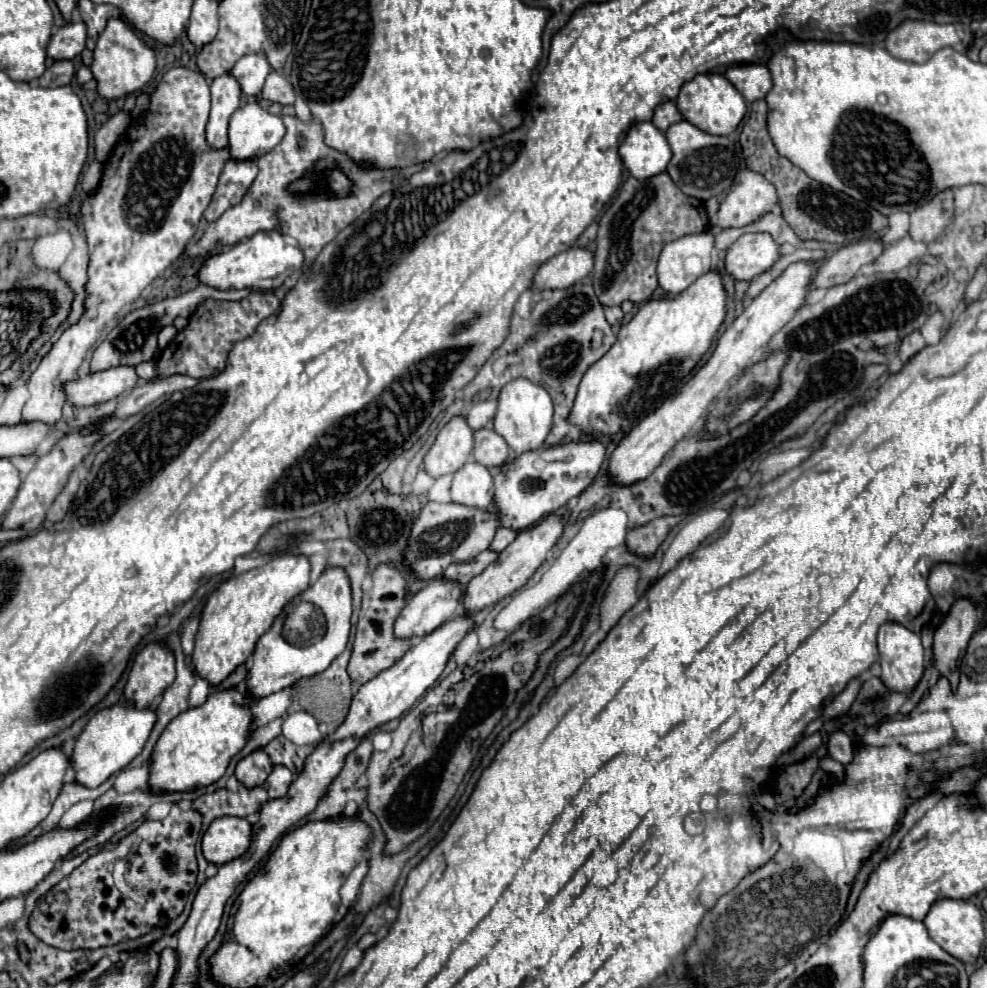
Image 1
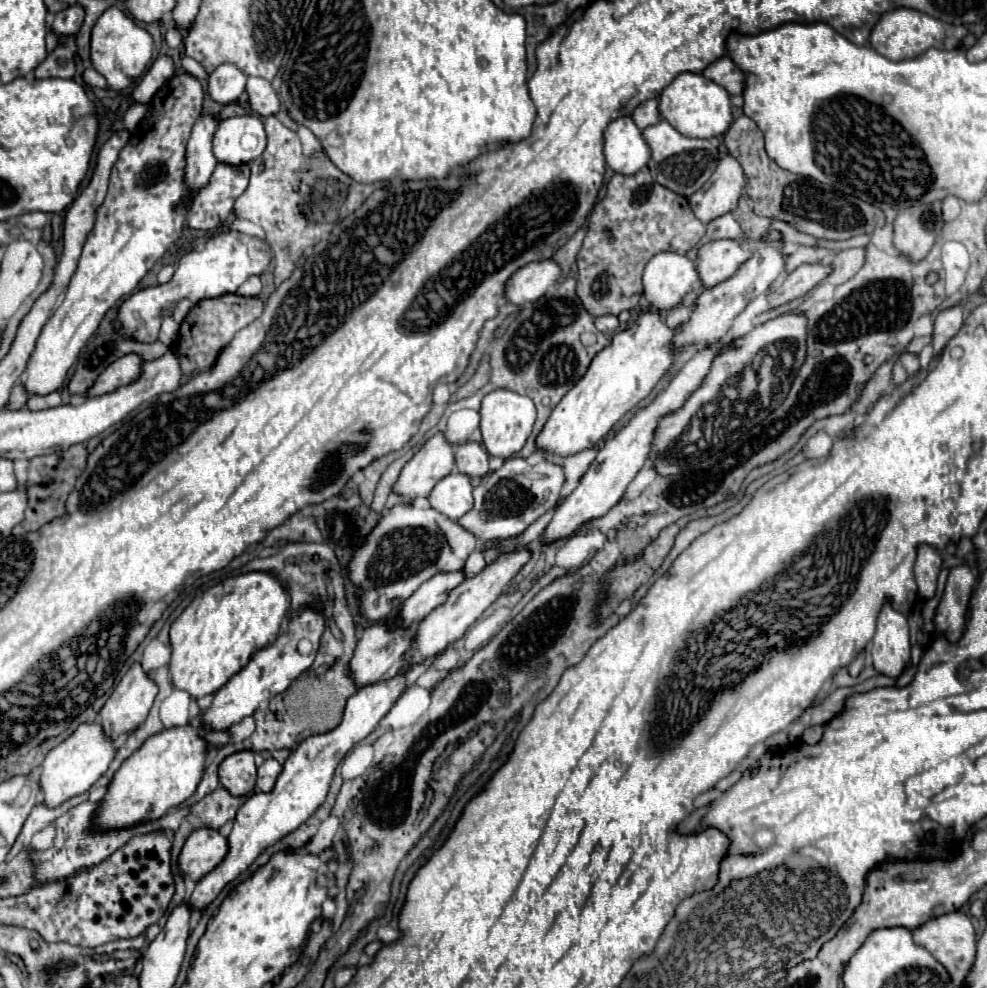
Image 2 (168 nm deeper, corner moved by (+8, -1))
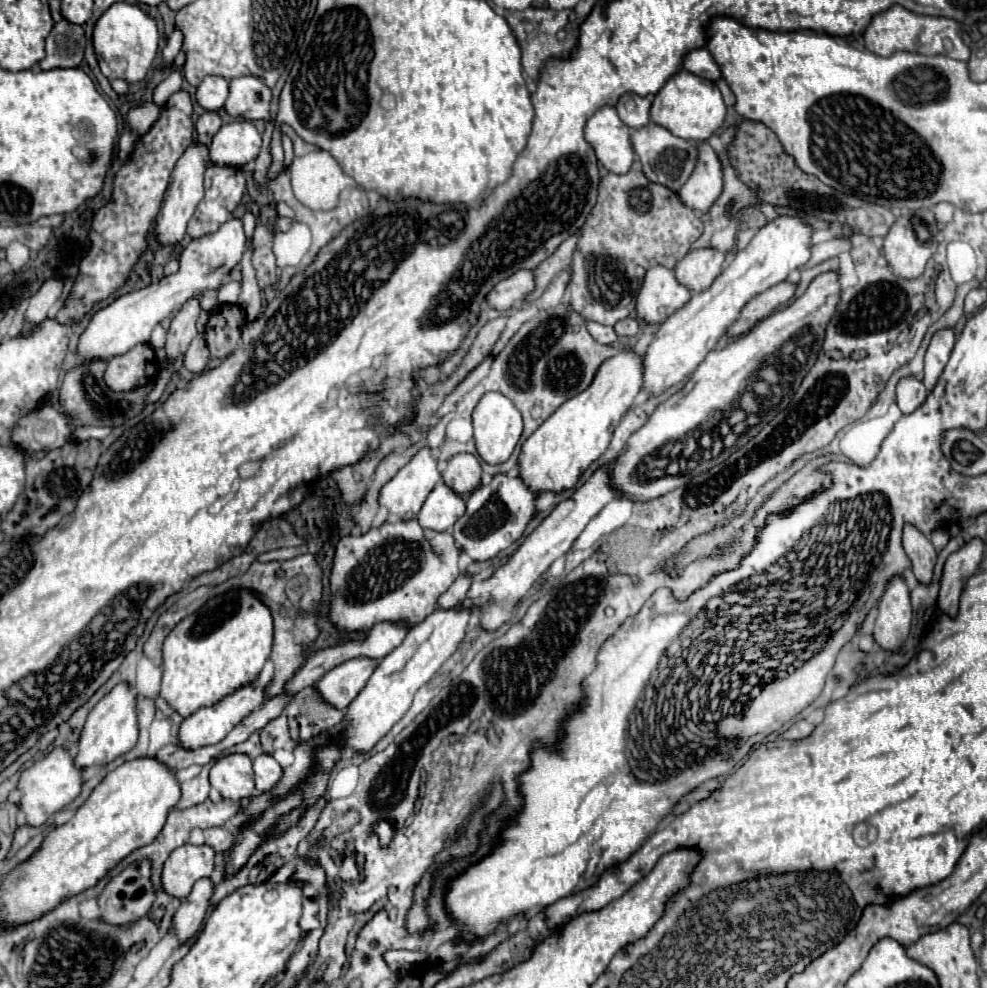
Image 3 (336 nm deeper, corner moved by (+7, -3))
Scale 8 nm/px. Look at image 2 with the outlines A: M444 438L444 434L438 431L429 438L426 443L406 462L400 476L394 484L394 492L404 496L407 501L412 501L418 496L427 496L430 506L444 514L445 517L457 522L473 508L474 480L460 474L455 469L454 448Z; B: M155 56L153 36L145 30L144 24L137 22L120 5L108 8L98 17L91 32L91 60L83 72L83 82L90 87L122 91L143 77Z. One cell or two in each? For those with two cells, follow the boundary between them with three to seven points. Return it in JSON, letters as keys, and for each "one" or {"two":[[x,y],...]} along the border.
{"A":{"two":[[455,470],[442,477],[430,490],[428,496]]},"B":{"two":[[90,63],[105,79],[107,87]]}}

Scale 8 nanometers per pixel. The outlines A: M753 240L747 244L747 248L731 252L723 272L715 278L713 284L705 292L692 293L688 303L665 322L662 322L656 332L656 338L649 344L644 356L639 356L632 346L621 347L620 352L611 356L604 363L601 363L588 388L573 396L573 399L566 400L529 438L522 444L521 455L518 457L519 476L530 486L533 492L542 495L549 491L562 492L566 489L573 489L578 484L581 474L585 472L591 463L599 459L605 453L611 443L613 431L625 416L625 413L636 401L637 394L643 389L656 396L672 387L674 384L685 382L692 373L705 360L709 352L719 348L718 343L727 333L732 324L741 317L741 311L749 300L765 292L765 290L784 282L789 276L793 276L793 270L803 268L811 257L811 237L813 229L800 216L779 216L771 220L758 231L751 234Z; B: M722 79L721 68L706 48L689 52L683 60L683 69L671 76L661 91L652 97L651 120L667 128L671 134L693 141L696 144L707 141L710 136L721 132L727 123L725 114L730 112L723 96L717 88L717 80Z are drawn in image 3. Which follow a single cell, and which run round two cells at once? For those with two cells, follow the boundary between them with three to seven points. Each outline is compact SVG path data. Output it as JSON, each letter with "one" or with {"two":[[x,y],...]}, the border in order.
{"A":{"two":[[644,356],[642,362],[643,388]]},"B":{"two":[[683,69],[687,69],[715,82]]}}

